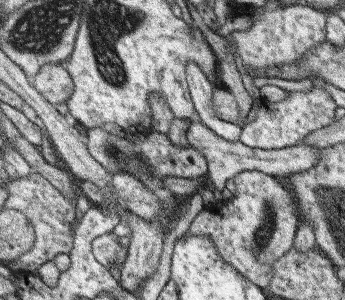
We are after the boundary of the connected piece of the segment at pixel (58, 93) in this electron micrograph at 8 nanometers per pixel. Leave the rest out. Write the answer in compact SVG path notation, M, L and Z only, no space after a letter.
M48 63L33 82L39 92L53 104L68 104L76 85L67 63Z

